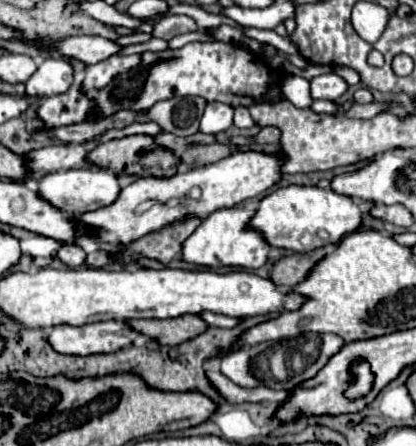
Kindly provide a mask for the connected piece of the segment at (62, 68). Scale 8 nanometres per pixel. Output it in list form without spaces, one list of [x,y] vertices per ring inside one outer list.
[[[44,59],[34,75],[26,81],[24,95],[28,97],[50,97],[66,93],[72,85],[72,65],[64,59]]]

